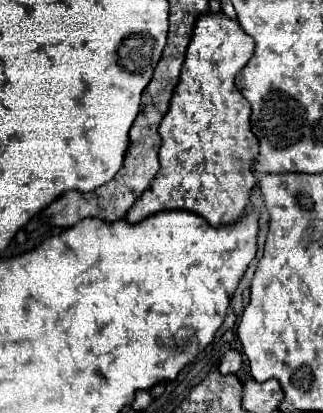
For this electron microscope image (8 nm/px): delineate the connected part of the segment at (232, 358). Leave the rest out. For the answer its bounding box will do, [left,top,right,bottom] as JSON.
[219,351,241,375]

